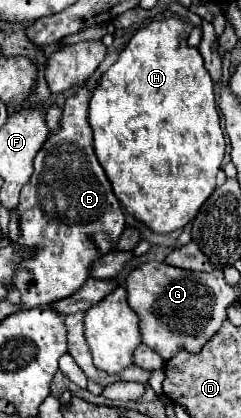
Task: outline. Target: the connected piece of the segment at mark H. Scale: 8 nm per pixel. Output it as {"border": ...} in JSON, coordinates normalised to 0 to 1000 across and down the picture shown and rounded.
{"border":[[[685,43],[668,53],[643,48],[618,62],[585,67],[535,96],[535,105],[519,110],[519,120],[494,129],[485,148],[427,177],[419,201],[394,211],[394,220],[378,230],[378,244],[369,244],[369,297],[386,306],[386,354],[394,354],[394,373],[402,373],[411,392],[427,397],[427,407],[436,407],[436,416],[444,416],[461,445],[469,445],[469,459],[477,459],[485,478],[502,483],[502,493],[544,517],[560,517],[577,531],[593,531],[643,560],[701,560],[701,555],[751,550],[768,536],[784,536],[817,517],[834,488],[892,455],[892,421],[900,421],[900,411],[917,402],[917,388],[925,388],[925,373],[934,373],[934,330],[925,330],[917,282],[909,282],[900,249],[892,249],[884,196],[876,196],[867,172],[842,158],[842,139],[834,139],[826,120],[776,110],[776,100],[768,100],[776,86],[784,86],[784,77],[793,77],[793,62],[784,57],[759,57],[734,43]]]}

